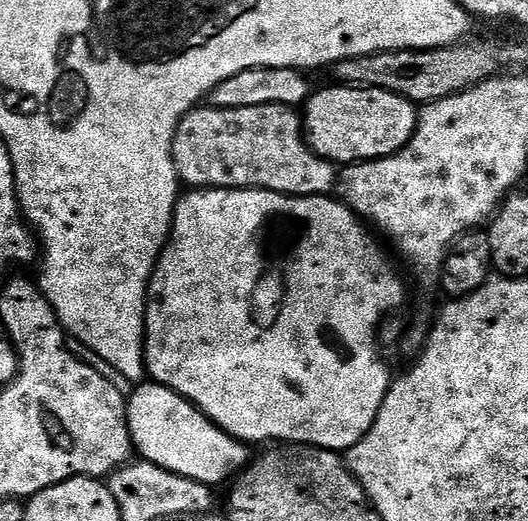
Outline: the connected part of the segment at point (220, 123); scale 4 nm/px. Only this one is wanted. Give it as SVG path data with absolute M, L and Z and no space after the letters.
M289 105L215 109L195 107L176 127L172 159L179 178L194 189L267 189L290 197L324 197L335 192L339 170L306 144L304 121L297 108Z

